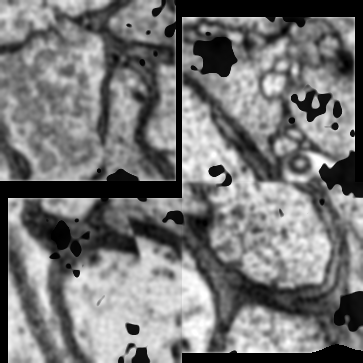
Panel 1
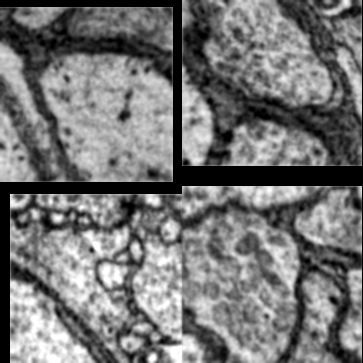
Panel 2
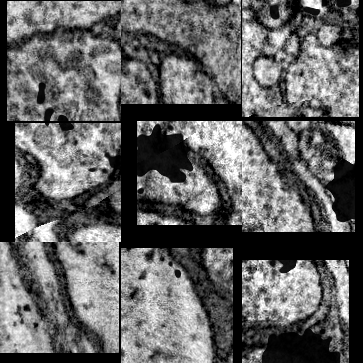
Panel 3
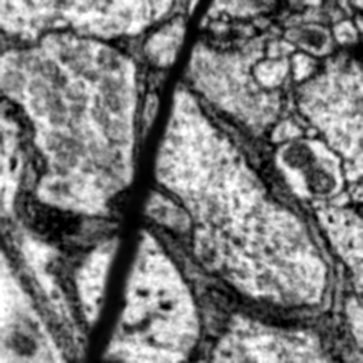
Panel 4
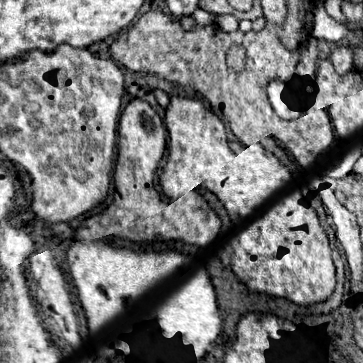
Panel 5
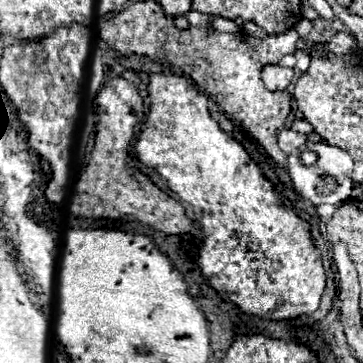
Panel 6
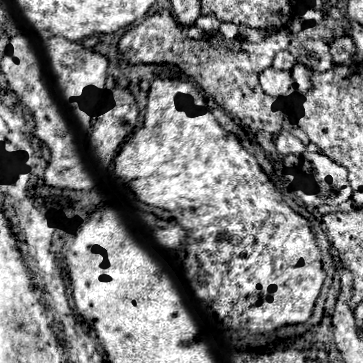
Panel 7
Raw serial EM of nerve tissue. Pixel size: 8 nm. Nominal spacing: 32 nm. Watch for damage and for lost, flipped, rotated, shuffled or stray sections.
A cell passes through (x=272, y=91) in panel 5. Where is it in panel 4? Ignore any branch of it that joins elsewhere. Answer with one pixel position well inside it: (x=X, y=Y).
(x=272, y=73)

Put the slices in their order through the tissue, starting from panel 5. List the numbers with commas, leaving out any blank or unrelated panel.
5, 3, 2, 6, 1, 7, 4

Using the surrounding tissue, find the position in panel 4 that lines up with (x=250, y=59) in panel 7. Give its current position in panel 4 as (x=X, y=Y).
(x=242, y=54)

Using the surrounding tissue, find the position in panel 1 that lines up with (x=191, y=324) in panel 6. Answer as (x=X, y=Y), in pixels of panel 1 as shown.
(x=202, y=296)

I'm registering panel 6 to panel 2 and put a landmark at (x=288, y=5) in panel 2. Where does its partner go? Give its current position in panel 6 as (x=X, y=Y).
(x=286, y=197)

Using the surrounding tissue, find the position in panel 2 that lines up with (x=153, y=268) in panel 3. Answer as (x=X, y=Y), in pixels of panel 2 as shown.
(x=138, y=83)

